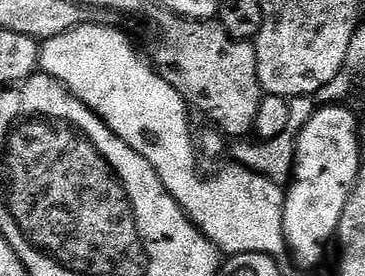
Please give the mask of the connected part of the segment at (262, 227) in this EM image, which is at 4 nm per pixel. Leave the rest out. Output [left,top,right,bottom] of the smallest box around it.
[39,25,287,255]

